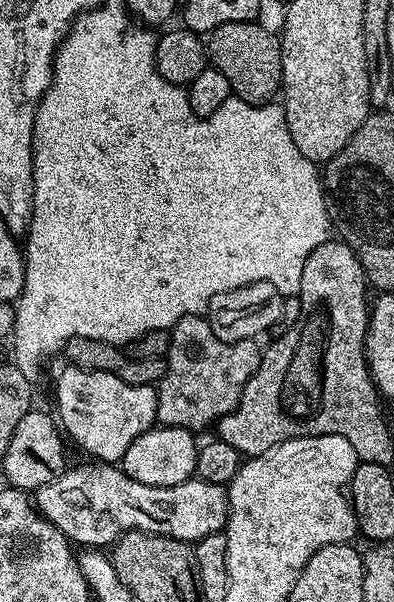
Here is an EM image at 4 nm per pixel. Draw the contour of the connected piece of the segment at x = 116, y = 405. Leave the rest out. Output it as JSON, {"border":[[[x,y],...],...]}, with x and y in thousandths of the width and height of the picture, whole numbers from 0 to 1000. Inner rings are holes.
{"border":[[[162,608],[142,631],[142,684],[170,729],[226,751],[236,766],[302,767],[330,734],[398,703],[396,645],[383,638],[332,638],[289,621]]]}

